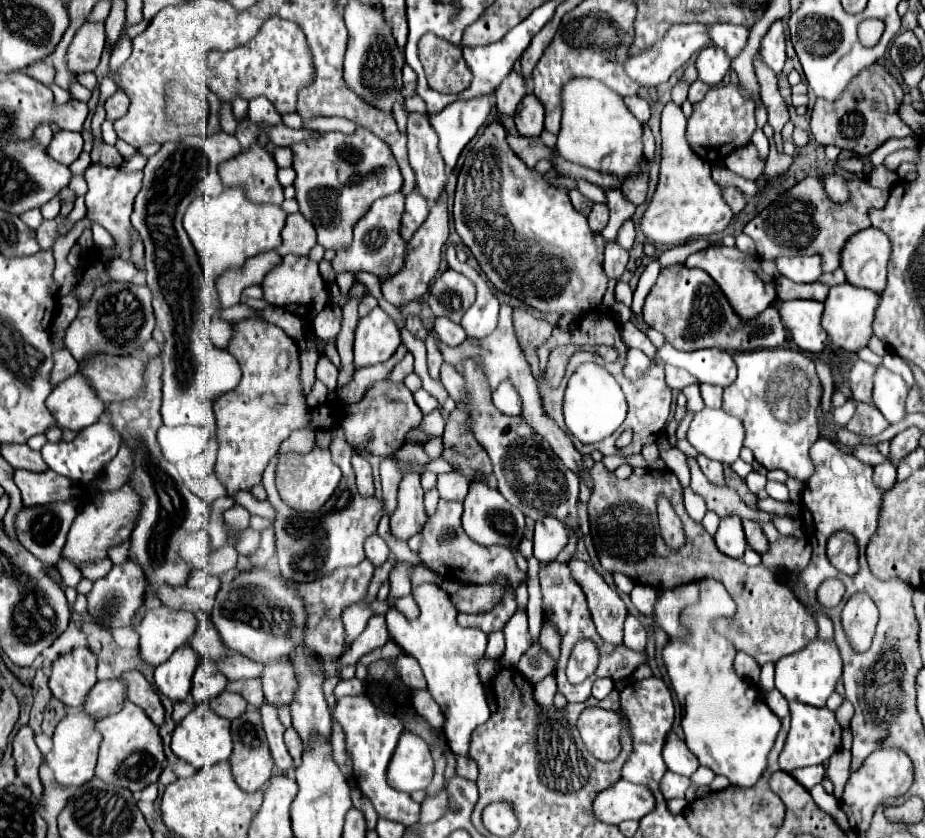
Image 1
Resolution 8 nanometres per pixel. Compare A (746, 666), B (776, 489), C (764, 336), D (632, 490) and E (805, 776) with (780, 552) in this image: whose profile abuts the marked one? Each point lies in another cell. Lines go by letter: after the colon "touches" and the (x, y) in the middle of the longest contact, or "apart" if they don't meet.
A: apart
B: apart
C: apart
D: touches (768, 567)
E: apart

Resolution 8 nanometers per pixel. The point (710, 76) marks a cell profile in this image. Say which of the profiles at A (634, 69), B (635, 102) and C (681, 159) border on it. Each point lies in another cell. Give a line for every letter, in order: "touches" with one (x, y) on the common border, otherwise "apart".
A: touches (703, 48)
B: apart
C: apart

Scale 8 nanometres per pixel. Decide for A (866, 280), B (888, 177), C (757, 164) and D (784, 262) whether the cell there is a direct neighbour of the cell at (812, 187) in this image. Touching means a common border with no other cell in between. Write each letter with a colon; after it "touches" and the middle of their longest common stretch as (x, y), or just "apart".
A: touches (847, 240)
B: touches (875, 186)
C: apart
D: touches (803, 255)

